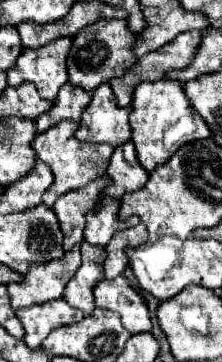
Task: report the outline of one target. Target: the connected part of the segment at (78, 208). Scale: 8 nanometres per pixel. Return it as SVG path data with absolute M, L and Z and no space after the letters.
M104 175L88 183L88 187L80 187L80 191L68 191L68 195L60 195L60 199L56 199L52 211L56 213L56 219L64 233L64 251L70 251L74 245L82 243L82 231L86 223L84 215L98 203L98 197L106 185L108 177Z

